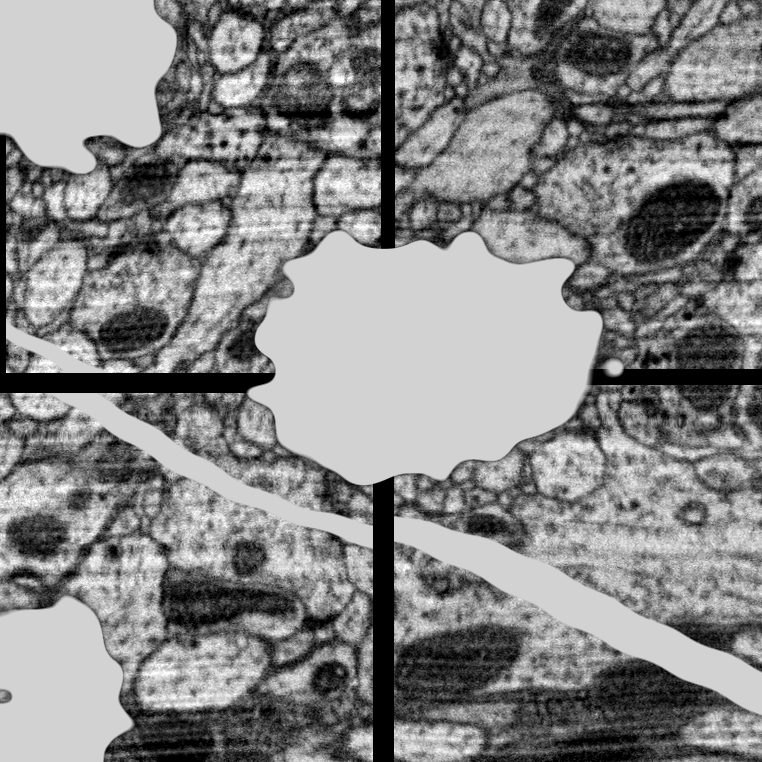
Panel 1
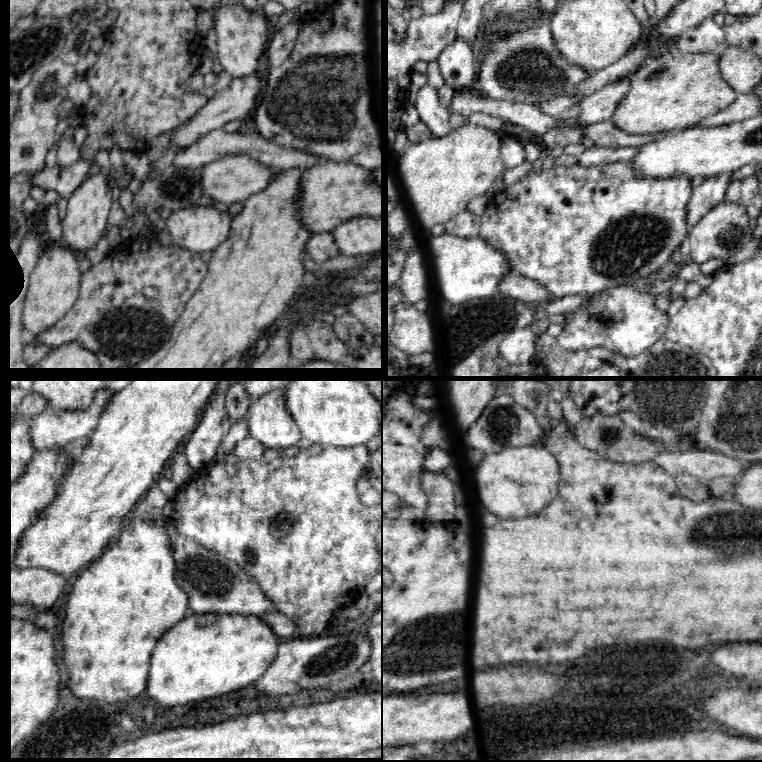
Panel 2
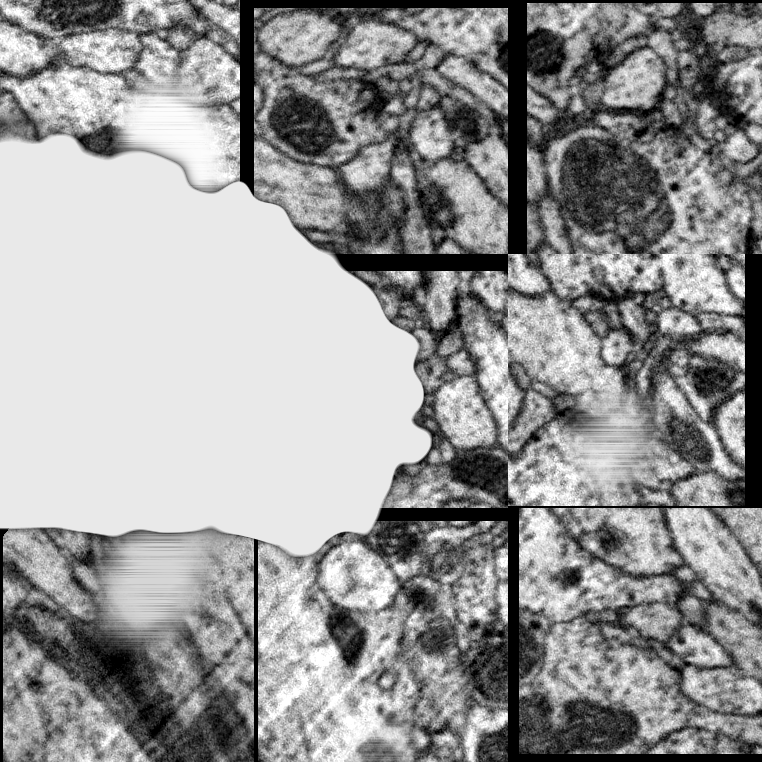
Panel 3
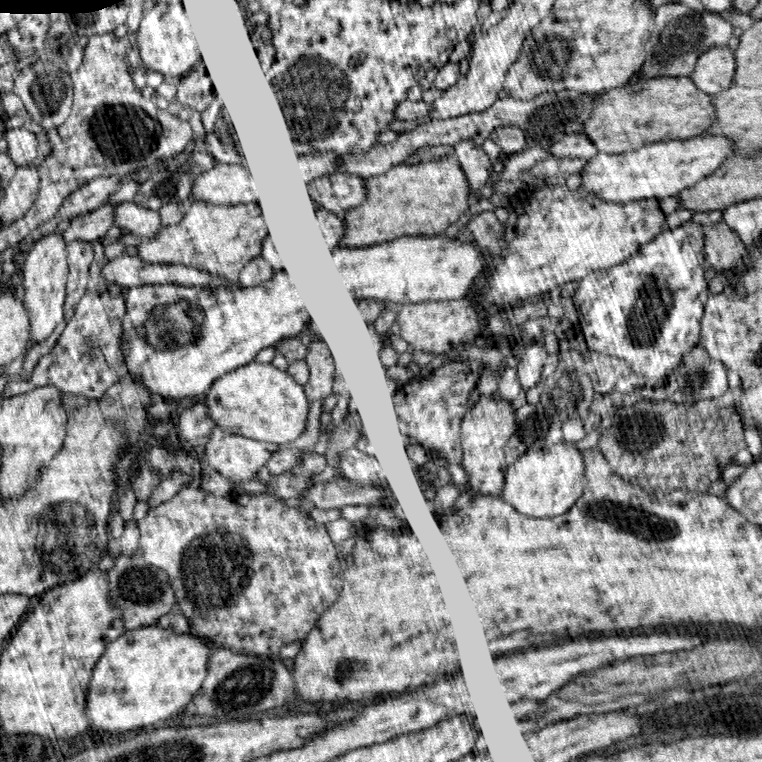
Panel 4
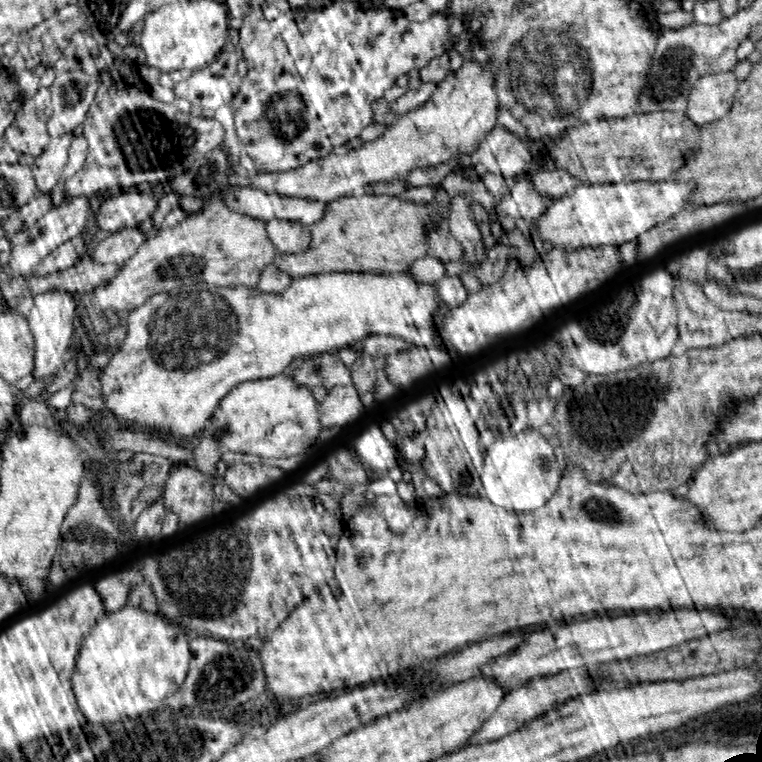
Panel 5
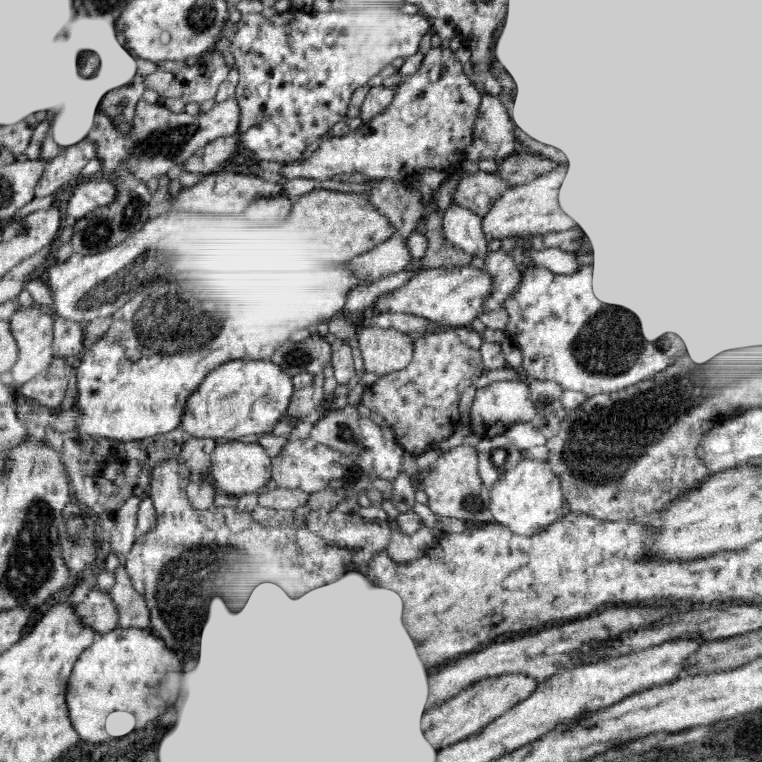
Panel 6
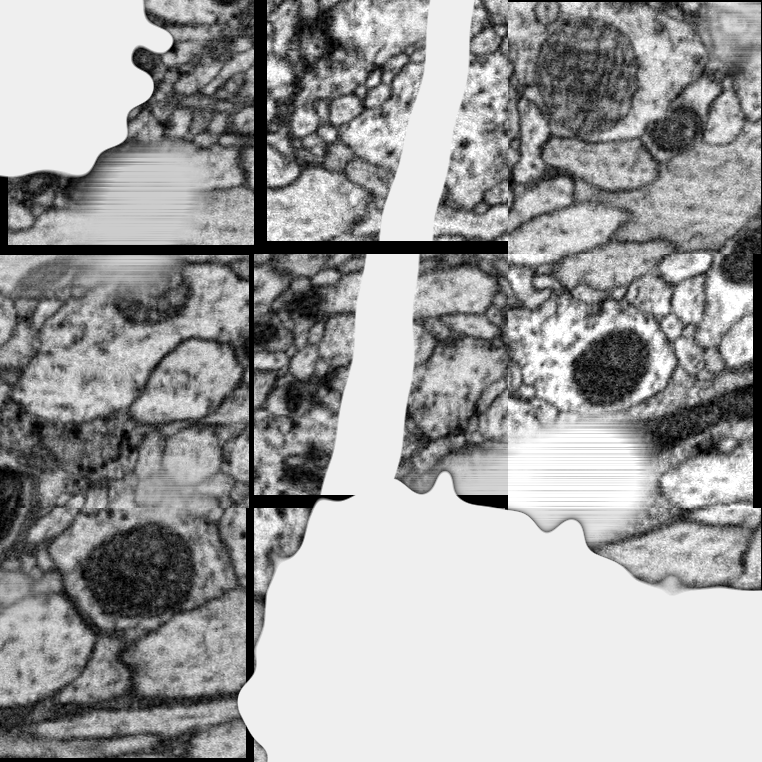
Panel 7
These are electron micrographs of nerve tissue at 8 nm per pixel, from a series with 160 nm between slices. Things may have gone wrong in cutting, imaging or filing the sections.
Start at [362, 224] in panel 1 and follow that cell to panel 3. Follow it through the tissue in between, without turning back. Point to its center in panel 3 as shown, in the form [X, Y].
[499, 292]

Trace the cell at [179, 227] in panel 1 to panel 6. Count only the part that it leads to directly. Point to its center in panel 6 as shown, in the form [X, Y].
[87, 196]

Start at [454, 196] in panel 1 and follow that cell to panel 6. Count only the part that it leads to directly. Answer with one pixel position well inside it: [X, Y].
[327, 227]

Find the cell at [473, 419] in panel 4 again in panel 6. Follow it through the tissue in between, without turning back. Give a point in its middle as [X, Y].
[453, 489]

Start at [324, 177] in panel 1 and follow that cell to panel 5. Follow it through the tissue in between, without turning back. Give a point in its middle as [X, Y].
[220, 248]

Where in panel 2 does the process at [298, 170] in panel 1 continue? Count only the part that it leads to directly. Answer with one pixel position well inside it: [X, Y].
[252, 275]

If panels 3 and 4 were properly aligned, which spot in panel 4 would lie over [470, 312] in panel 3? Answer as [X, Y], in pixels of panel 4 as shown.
[354, 272]

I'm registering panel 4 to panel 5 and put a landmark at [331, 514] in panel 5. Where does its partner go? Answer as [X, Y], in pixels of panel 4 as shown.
[335, 536]

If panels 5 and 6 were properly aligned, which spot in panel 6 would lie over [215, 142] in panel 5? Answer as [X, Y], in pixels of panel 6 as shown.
[211, 134]

